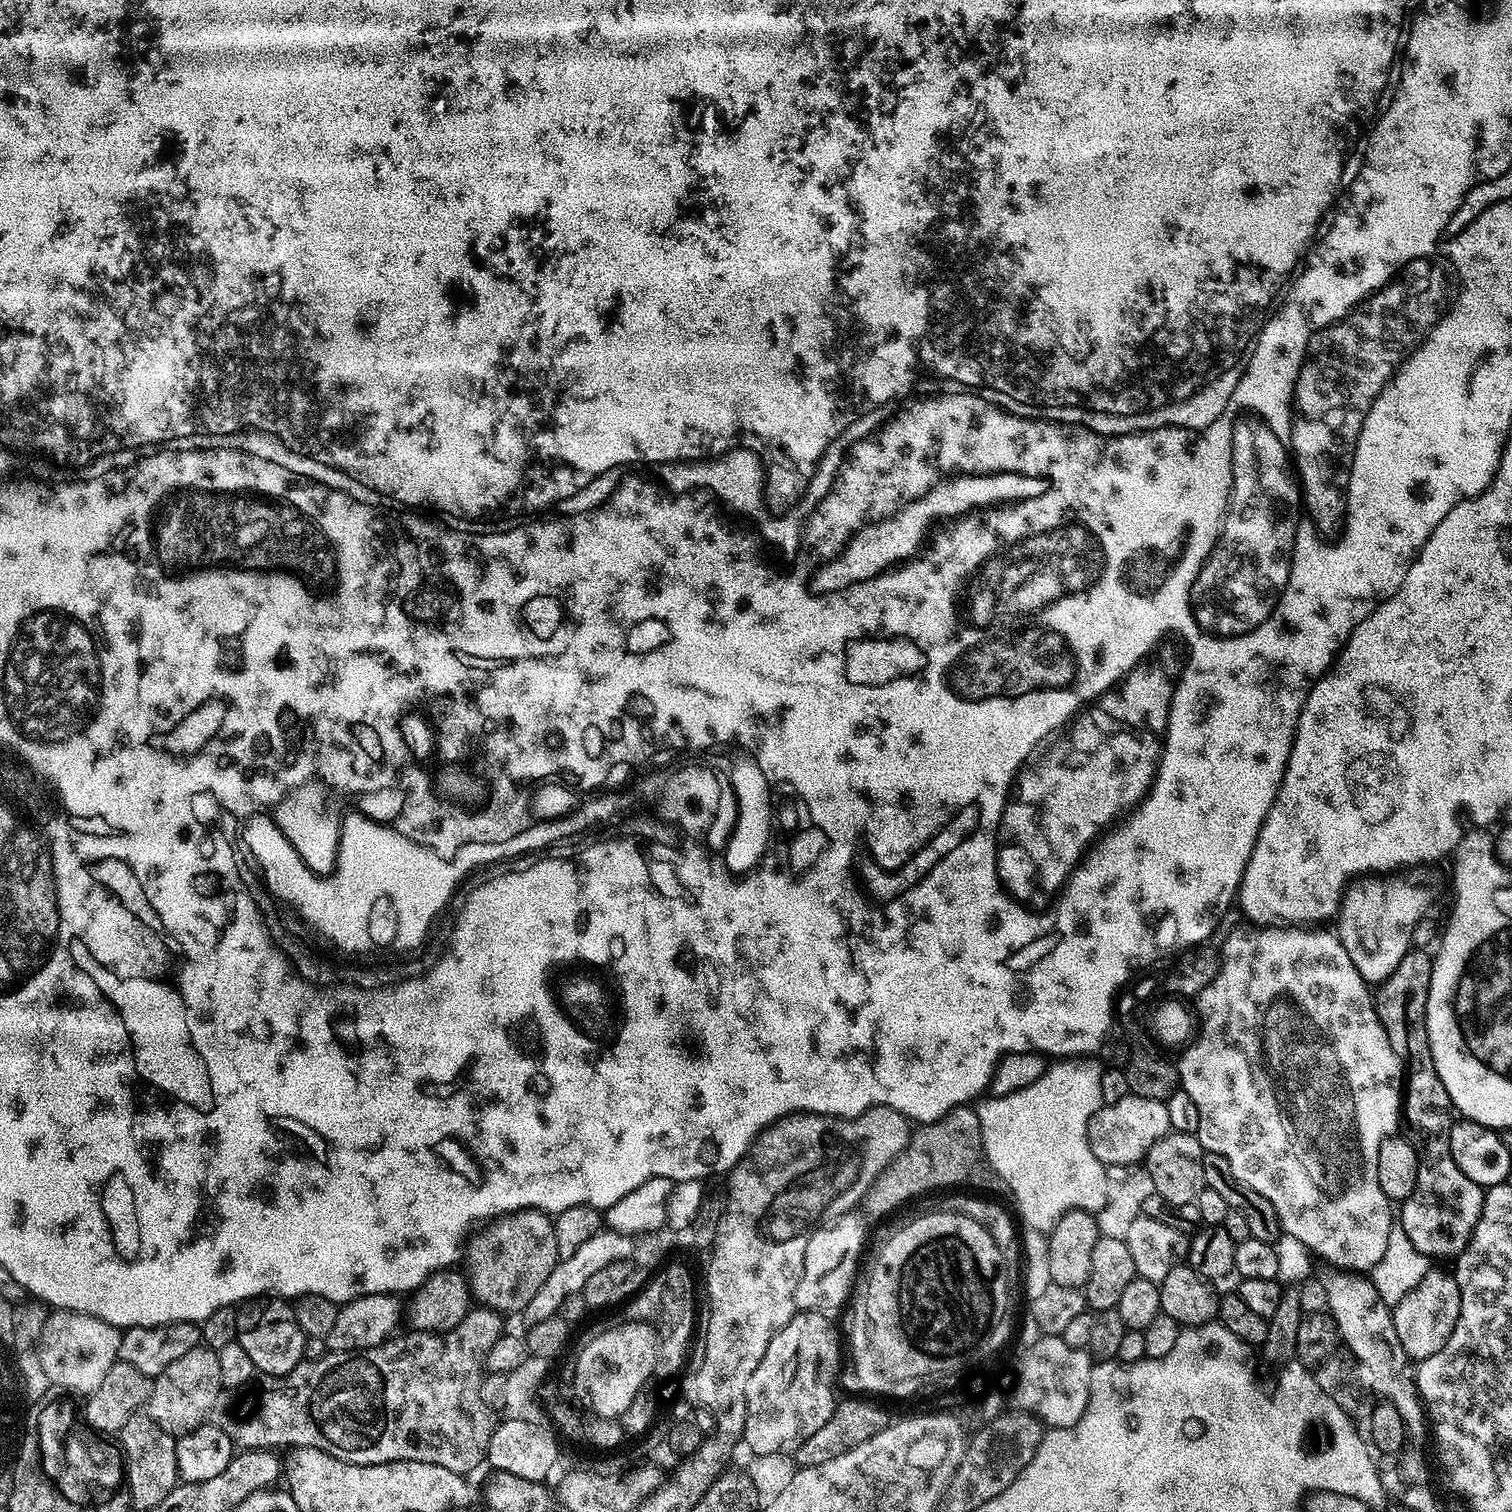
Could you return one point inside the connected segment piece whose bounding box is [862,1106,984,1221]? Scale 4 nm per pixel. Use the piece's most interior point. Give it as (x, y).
(943, 1152)

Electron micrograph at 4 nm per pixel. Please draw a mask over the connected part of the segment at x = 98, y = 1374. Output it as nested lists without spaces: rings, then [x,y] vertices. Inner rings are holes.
[[[56,1310],[42,1326],[38,1360],[44,1363],[44,1368],[48,1368],[48,1377],[60,1380],[60,1384],[65,1384],[72,1394],[90,1394],[102,1386],[102,1378],[106,1378],[106,1374],[110,1374],[110,1366],[116,1364],[121,1335],[121,1329],[98,1317],[87,1316],[82,1312]]]

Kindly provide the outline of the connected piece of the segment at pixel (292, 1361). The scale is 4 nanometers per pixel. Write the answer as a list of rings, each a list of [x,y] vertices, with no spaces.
[[[271,1294],[253,1296],[251,1300],[243,1301],[239,1305],[236,1317],[236,1338],[246,1350],[246,1354],[250,1354],[257,1373],[265,1376],[285,1376],[304,1360],[306,1337],[296,1321],[295,1307],[287,1299]]]

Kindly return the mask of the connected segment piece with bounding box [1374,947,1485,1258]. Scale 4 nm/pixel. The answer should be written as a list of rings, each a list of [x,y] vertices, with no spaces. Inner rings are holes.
[[[1413,947],[1398,966],[1394,966],[1394,974],[1390,974],[1375,989],[1374,999],[1376,1013],[1390,1038],[1390,1046],[1394,1046],[1400,1059],[1404,1061],[1406,1079],[1402,1093],[1402,1124],[1406,1129],[1408,1141],[1418,1154],[1418,1182],[1414,1182],[1414,1190],[1410,1198],[1406,1198],[1398,1208],[1398,1227],[1406,1230],[1406,1238],[1418,1246],[1422,1254],[1429,1258],[1449,1256],[1455,1258],[1463,1252],[1472,1240],[1478,1218],[1482,1214],[1482,1202],[1485,1189],[1475,1184],[1462,1170],[1458,1170],[1458,1162],[1454,1162],[1454,1154],[1450,1154],[1450,1130],[1454,1123],[1454,1109],[1450,1094],[1446,1094],[1446,1086],[1442,1086],[1442,1078],[1438,1078],[1438,1070],[1434,1070],[1434,1058],[1430,1054],[1430,1042],[1426,1034],[1426,1002],[1430,990],[1430,974],[1433,957],[1422,949]]]

